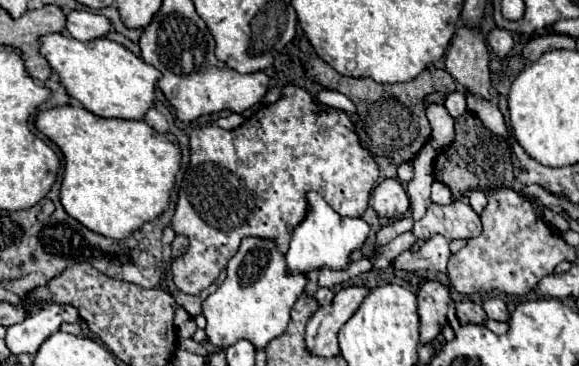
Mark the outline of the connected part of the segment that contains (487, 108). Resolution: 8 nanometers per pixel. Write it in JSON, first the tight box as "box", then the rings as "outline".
{"box":[465,92,511,144],"outline":[[[465,92],[465,96],[467,96],[469,110],[473,110],[475,116],[479,116],[491,132],[497,132],[501,138],[505,138],[511,144],[511,138],[509,138],[509,132],[507,132],[507,126],[505,126],[505,120],[503,120],[503,114],[499,112],[499,108],[495,104],[481,100],[481,98],[475,98],[467,92]]]}

